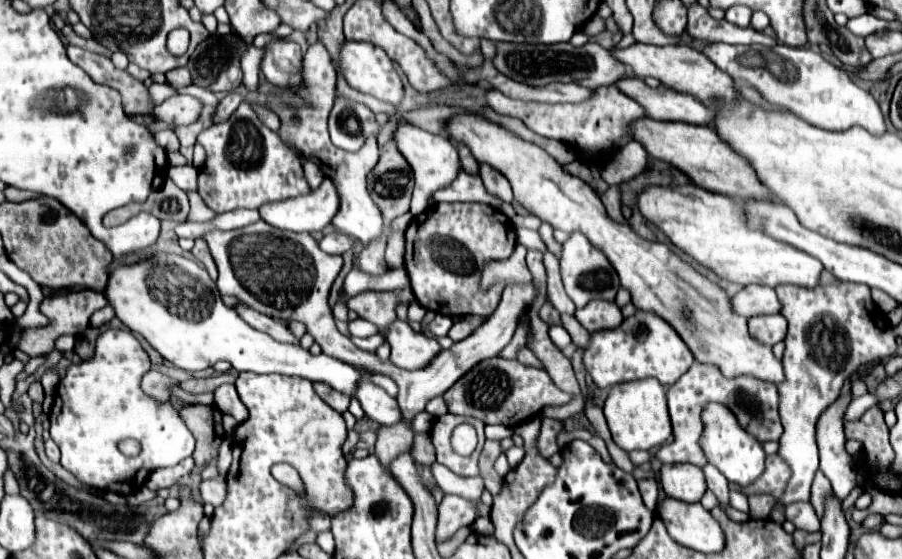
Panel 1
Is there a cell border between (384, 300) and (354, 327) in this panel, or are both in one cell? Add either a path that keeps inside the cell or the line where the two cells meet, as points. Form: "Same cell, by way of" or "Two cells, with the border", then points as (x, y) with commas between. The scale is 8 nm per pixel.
Two cells, with the border (359, 318), (366, 319), (367, 321), (374, 323), (380, 329), (380, 332)

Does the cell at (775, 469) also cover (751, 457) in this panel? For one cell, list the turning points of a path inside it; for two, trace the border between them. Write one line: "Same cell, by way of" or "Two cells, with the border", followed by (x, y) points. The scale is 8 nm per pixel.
Two cells, with the border (730, 484), (746, 487), (759, 479), (765, 472), (766, 455)

